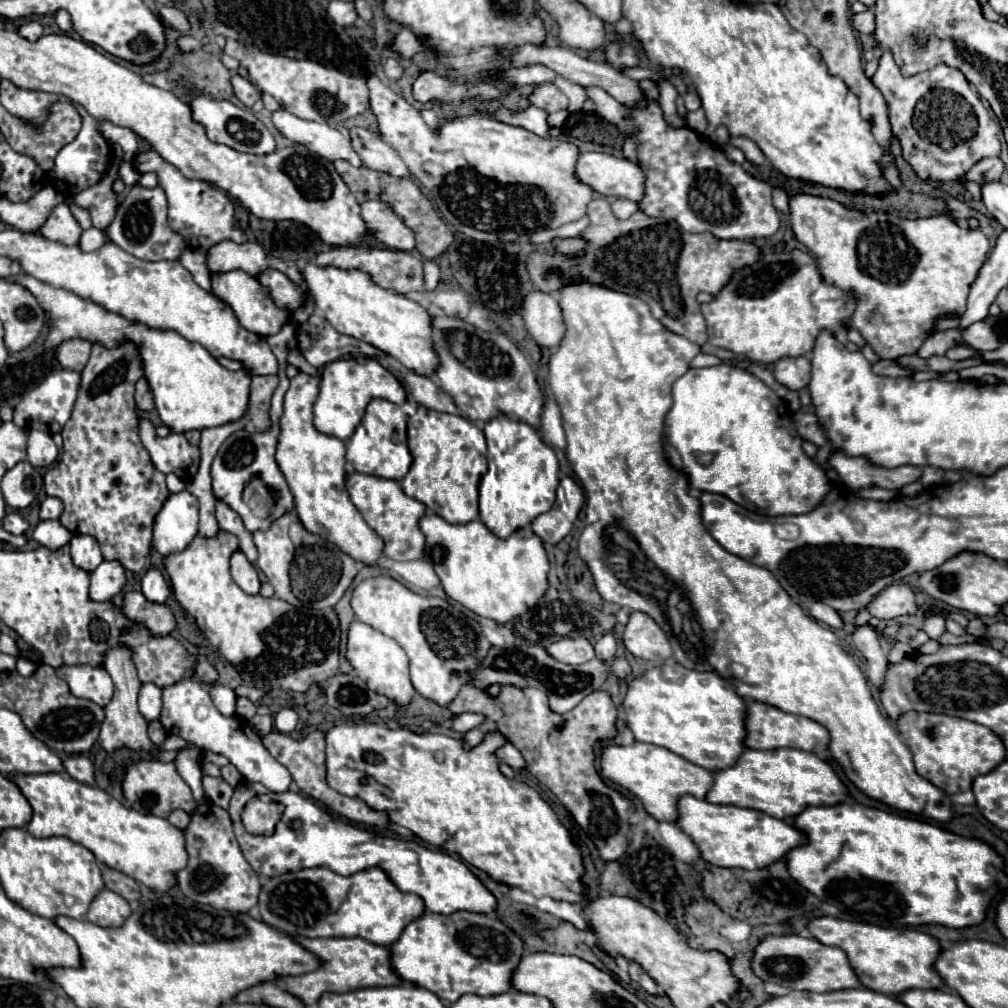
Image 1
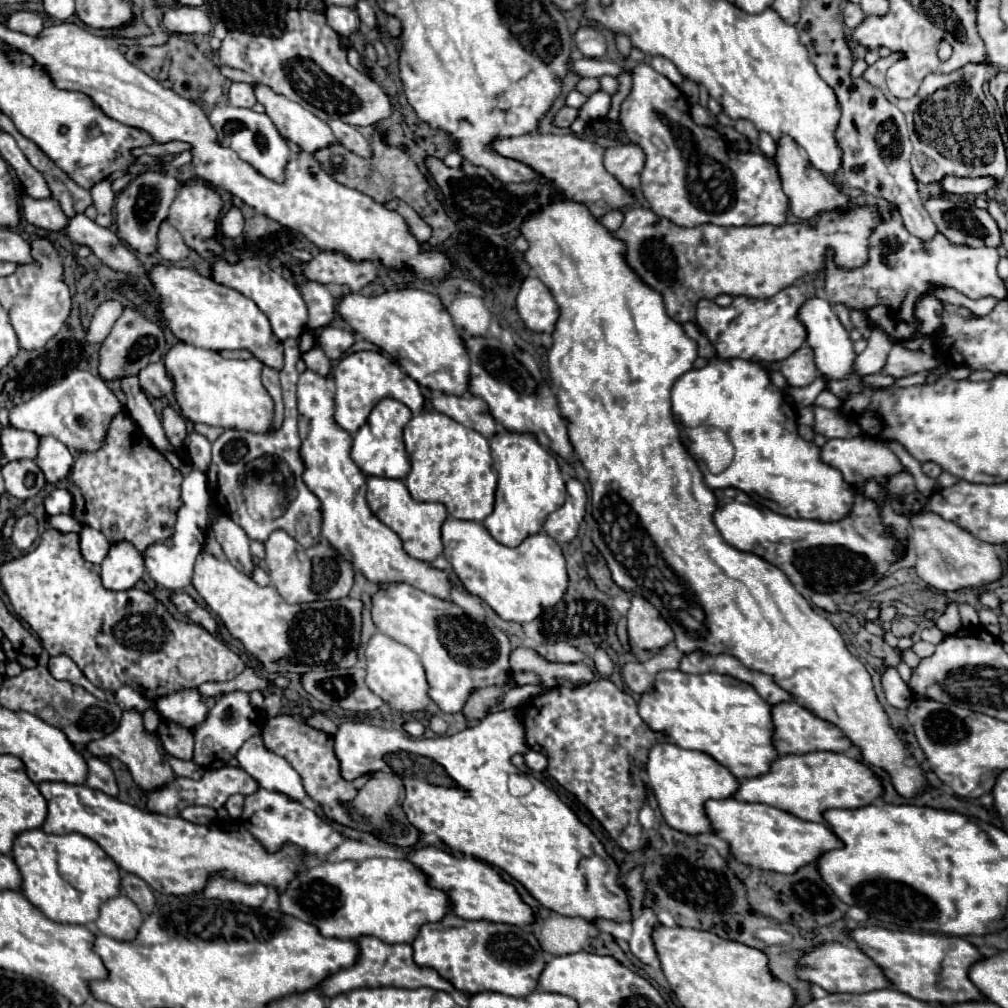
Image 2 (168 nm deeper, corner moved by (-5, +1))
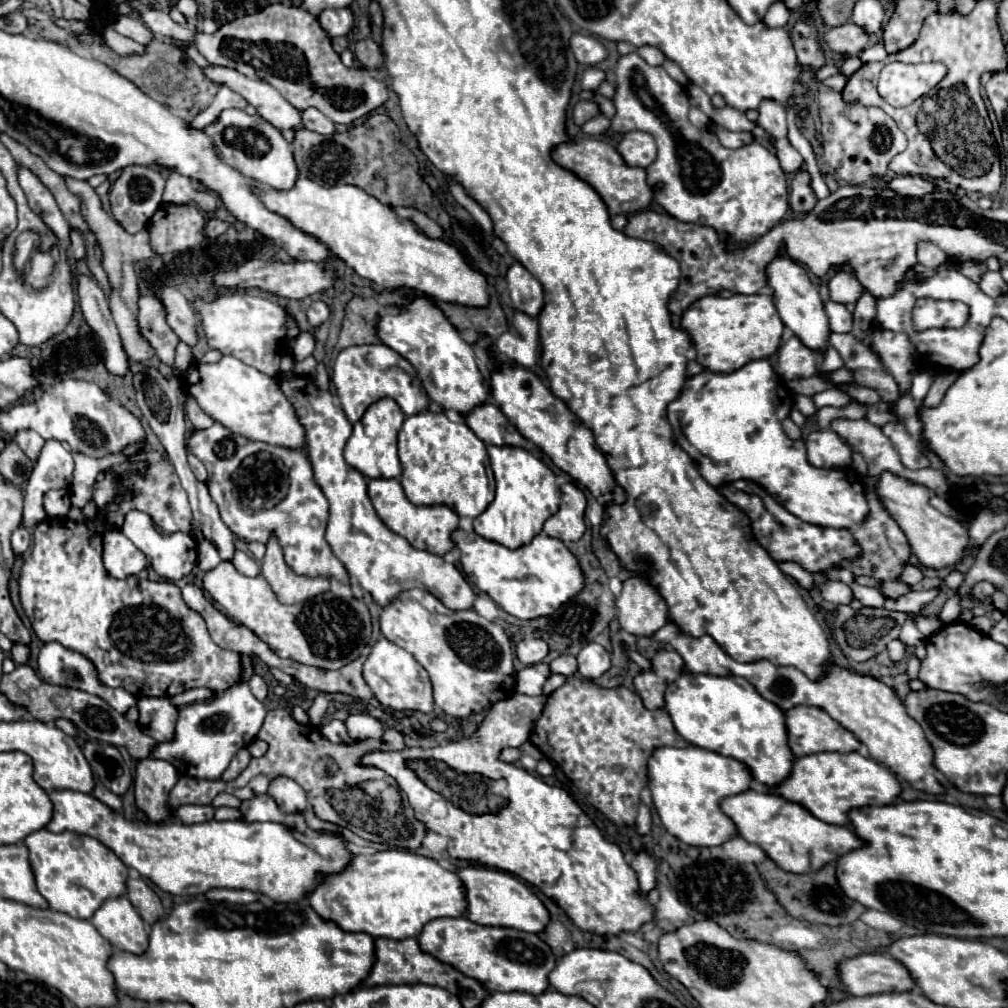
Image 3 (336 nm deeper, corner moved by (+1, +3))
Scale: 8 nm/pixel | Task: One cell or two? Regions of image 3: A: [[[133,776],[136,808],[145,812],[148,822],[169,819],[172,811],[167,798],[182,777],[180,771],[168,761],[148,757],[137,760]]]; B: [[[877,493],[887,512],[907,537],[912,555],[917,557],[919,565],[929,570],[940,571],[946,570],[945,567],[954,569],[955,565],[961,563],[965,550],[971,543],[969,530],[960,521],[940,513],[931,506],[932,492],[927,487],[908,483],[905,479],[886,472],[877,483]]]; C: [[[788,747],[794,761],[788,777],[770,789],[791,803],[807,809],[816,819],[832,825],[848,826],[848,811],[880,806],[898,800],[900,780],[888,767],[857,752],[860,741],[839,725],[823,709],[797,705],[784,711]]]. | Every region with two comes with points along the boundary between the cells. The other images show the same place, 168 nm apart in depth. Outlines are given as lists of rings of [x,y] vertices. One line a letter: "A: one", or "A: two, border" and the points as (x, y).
A: one
B: one
C: two, border (856, 751), (822, 751), (794, 758)

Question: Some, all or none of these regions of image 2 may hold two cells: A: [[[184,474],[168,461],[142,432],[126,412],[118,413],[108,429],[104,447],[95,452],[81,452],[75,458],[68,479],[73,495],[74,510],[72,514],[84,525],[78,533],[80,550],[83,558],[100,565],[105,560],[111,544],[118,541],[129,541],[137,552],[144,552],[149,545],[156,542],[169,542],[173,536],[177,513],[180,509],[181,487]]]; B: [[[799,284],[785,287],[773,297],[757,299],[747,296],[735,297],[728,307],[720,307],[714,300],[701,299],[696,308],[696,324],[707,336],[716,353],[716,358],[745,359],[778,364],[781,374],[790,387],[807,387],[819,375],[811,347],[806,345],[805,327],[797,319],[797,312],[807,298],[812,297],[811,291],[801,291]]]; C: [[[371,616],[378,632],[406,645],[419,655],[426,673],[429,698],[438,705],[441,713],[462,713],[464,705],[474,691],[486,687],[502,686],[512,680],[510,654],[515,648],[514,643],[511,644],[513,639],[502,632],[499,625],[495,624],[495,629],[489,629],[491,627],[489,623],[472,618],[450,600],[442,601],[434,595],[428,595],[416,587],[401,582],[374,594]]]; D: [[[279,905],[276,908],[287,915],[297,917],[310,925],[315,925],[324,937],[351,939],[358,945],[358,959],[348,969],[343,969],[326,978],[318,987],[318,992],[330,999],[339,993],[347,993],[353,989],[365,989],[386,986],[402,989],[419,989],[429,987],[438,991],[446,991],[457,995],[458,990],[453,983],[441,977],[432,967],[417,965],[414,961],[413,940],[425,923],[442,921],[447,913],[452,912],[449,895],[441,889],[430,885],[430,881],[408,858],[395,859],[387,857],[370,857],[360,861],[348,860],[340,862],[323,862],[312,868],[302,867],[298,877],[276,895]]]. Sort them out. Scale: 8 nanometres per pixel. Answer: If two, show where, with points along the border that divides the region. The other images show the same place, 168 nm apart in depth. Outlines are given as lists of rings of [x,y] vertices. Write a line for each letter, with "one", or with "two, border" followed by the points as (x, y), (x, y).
A: two, border (84, 526), (96, 528), (111, 543)
B: two, border (804, 342), (791, 354), (778, 364)
C: one
D: two, border (355, 941), (363, 935), (371, 935), (385, 942), (407, 942), (411, 944)

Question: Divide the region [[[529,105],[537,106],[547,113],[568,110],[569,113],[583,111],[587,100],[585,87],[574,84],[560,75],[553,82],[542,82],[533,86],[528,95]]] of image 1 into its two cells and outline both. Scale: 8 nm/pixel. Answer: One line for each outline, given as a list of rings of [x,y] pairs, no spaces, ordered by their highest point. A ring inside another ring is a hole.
[[[560,75],[554,77],[553,84],[557,89],[564,92],[565,97],[568,97],[569,105],[567,110],[569,113],[583,111],[583,104],[587,100],[587,91],[585,91],[585,87],[574,84],[566,80],[566,78],[560,77]]]
[[[542,82],[533,86],[533,91],[528,95],[529,105],[537,106],[547,113],[567,110],[568,97],[562,90],[557,89],[553,82]]]

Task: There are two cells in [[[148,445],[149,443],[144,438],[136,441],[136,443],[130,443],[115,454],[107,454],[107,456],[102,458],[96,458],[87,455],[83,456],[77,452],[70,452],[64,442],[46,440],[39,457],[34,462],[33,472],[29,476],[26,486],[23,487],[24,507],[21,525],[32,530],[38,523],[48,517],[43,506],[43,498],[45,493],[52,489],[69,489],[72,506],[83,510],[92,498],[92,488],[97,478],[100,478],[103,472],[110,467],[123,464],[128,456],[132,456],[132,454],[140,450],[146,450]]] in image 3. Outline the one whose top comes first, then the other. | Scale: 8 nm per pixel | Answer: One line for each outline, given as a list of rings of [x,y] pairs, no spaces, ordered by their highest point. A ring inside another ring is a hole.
[[[144,438],[136,443],[130,443],[115,454],[107,454],[102,458],[83,456],[81,453],[72,452],[74,470],[69,488],[72,506],[83,510],[92,498],[92,488],[97,478],[100,478],[103,472],[110,467],[123,464],[128,456],[132,456],[140,450],[146,450],[148,445],[149,443]]]
[[[46,440],[36,462],[33,472],[23,487],[24,507],[22,523],[28,529],[34,529],[45,520],[47,512],[43,498],[52,489],[69,489],[74,470],[74,457],[64,442]]]

